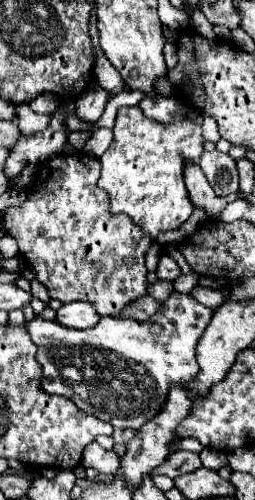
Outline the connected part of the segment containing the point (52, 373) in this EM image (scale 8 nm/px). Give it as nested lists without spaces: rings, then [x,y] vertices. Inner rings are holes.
[[[172,293],[168,301],[164,301],[162,313],[158,313],[158,317],[150,317],[150,321],[102,317],[100,323],[94,325],[94,329],[70,329],[58,325],[56,321],[34,317],[30,323],[24,323],[24,327],[32,343],[38,347],[36,361],[42,367],[42,389],[46,393],[70,399],[80,411],[92,413],[94,417],[110,423],[116,429],[136,431],[158,413],[172,383],[186,383],[196,377],[196,341],[200,339],[200,333],[204,333],[210,317],[212,309],[200,305],[190,295]],[[86,349],[92,349],[90,359],[98,361],[104,377],[104,387],[90,395],[88,383],[84,389],[88,391],[88,397],[82,399],[80,381],[84,381],[82,369],[86,367]],[[108,351],[118,353],[116,357],[122,363],[122,369],[114,375],[108,375],[106,369],[108,355],[104,353]]]

